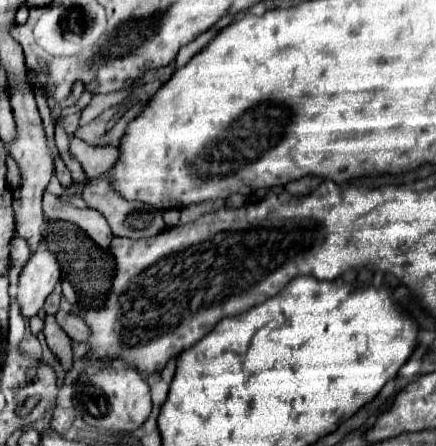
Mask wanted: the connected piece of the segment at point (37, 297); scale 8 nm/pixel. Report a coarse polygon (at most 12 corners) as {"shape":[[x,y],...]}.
{"shape":[[50,251],[20,271],[16,305],[34,317],[60,281]]}

